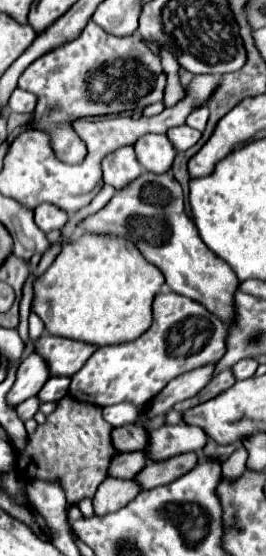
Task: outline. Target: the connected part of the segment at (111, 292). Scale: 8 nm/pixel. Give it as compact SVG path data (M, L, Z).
M85 234L73 244L65 244L47 272L35 280L33 310L43 320L45 330L53 336L73 338L93 346L109 346L119 342L125 344L139 338L141 332L149 328L151 302L153 296L161 290L163 282L163 274L153 264L149 264L131 242L115 236Z

